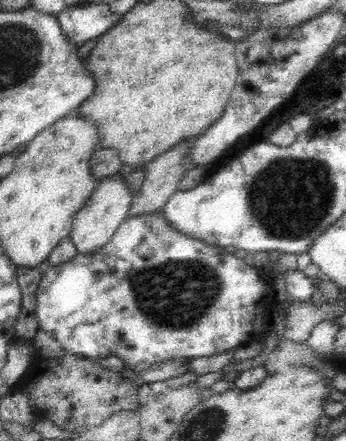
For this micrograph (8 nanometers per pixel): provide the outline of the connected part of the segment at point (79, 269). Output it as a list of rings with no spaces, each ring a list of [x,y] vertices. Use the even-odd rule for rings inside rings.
[[[160,211],[139,216],[131,215],[121,223],[120,227],[114,232],[113,238],[106,245],[100,246],[100,249],[93,251],[85,259],[78,253],[67,262],[51,266],[43,274],[36,293],[35,313],[41,330],[51,333],[60,342],[64,350],[68,350],[70,353],[82,354],[95,361],[115,355],[128,364],[130,371],[138,373],[146,368],[153,368],[159,363],[178,359],[179,357],[194,359],[224,353],[254,340],[256,333],[264,331],[266,325],[270,323],[270,321],[266,321],[270,311],[260,311],[264,298],[268,297],[268,293],[273,293],[272,283],[266,283],[264,277],[266,277],[266,273],[256,269],[252,263],[244,261],[242,254],[233,254],[226,251],[224,247],[206,245],[205,241],[194,239],[192,236],[176,231]]]

